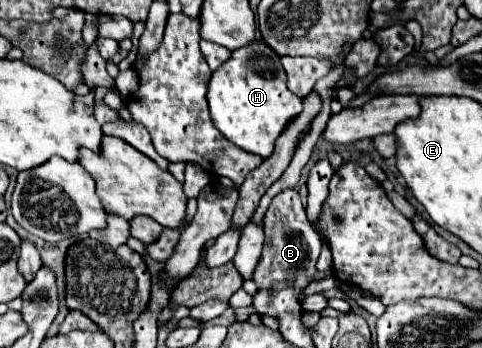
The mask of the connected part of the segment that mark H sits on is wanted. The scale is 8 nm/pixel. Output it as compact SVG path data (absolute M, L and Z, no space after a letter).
M253 40L249 46L233 50L231 58L211 74L207 100L217 130L239 148L263 158L273 152L275 138L287 122L303 110L301 98L287 88L281 56L263 40Z

